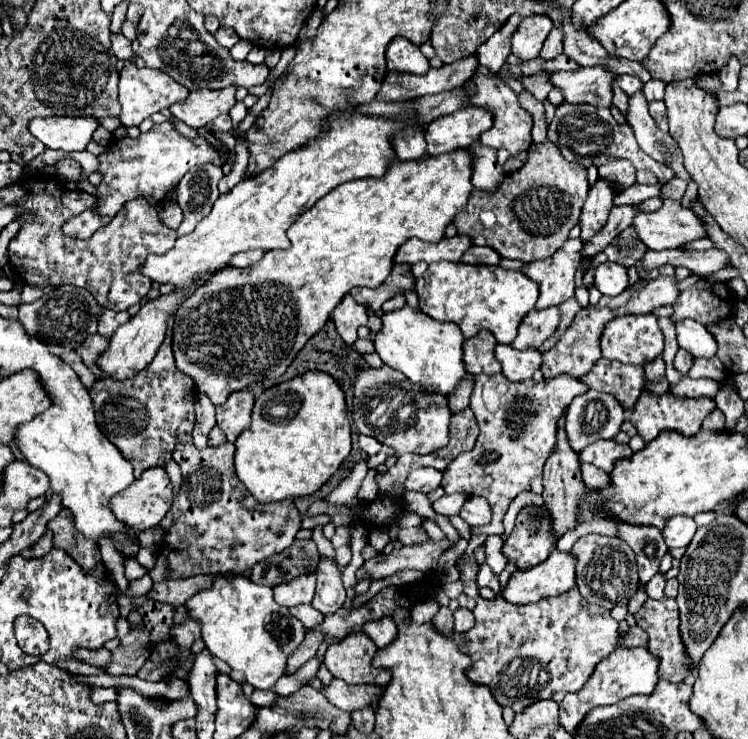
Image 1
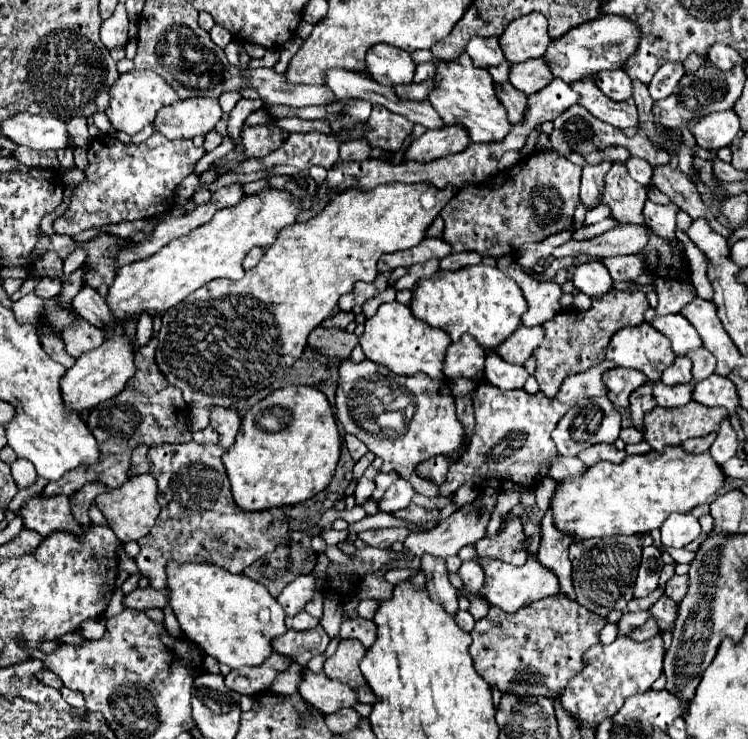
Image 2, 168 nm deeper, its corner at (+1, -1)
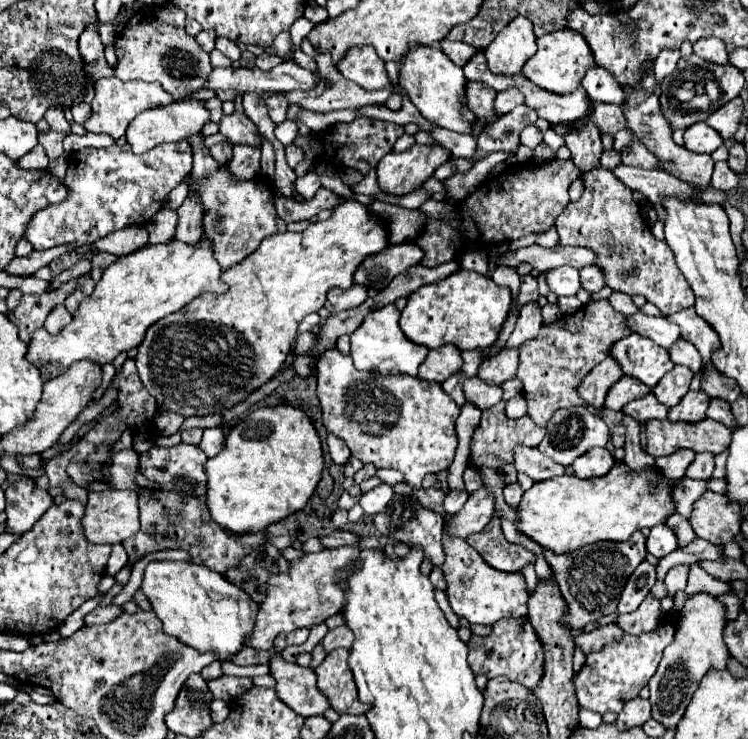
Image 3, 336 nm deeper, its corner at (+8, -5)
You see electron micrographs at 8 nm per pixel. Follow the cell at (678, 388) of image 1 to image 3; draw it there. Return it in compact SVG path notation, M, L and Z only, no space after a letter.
M652 394L644 396L644 398L638 398L626 406L622 406L622 414L634 418L636 422L648 422L648 420L664 420L668 410L666 406L662 406Z

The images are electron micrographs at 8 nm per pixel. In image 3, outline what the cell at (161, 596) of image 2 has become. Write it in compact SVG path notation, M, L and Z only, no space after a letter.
M116 604L110 606L96 606L90 614L84 616L84 626L94 626L94 624L106 624L112 618L118 618L118 614L122 614L122 608Z

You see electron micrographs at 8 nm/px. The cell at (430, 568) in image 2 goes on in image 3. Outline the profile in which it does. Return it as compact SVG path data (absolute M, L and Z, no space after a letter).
M394 492L394 498L388 502L386 510L376 514L372 520L384 536L390 536L390 538L394 538L398 542L404 542L404 544L422 544L424 556L430 558L434 566L444 564L444 550L442 550L444 518L440 514L432 512L432 510L426 510L426 508L418 506L418 500L416 500L414 494L396 494Z

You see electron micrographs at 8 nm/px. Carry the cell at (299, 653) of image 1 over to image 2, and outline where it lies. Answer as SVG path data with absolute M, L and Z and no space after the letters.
M271 654L261 666L255 668L241 668L231 670L225 676L227 688L239 692L239 694L257 694L261 690L269 690L273 680L285 672L293 664L293 658L287 658L283 654Z

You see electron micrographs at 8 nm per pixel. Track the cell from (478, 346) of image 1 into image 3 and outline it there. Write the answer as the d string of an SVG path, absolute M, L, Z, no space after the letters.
M446 344L428 352L426 360L418 368L418 378L428 382L444 382L458 372L458 366L462 366L462 356L458 348Z

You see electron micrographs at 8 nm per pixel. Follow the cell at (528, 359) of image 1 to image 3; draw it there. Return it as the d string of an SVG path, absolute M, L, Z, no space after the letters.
M478 376L468 378L462 384L462 392L464 392L466 404L474 404L480 410L488 410L490 406L494 406L502 398L500 386L486 386Z

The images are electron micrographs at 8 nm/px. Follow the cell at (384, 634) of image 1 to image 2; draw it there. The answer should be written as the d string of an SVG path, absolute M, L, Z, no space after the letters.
M345 618L341 624L341 638L357 638L365 648L371 648L377 638L377 624L373 620L365 618Z

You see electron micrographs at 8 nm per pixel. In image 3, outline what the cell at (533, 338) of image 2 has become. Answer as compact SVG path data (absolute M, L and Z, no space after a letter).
M502 350L494 358L486 358L478 368L478 378L486 384L502 384L516 376L518 368L518 350Z

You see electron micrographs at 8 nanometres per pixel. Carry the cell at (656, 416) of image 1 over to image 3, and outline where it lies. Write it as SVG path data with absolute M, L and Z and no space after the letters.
M650 420L646 422L646 452L650 456L670 456L676 450L688 448L696 454L710 452L720 454L728 450L732 440L732 430L714 420L702 420L694 426L670 422L670 420Z

